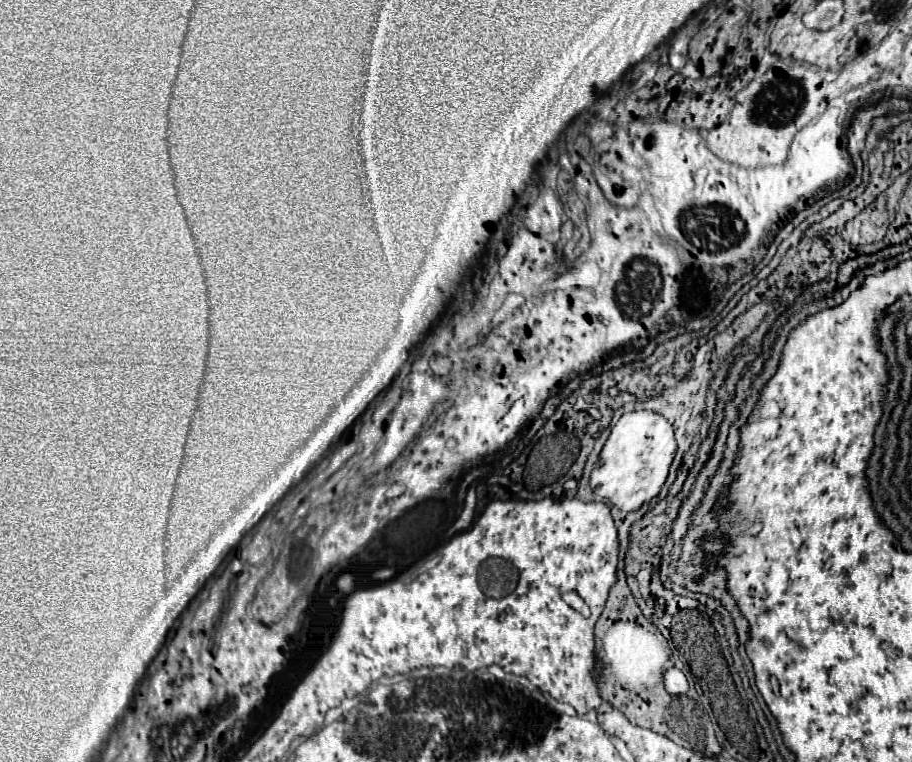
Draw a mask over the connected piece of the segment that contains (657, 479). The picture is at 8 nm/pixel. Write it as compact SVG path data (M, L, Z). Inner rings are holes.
M631 411L623 413L621 419L611 429L609 439L605 441L599 461L591 471L591 489L609 499L621 511L635 511L643 503L659 495L667 475L669 465L675 453L673 427L665 417L653 411Z

